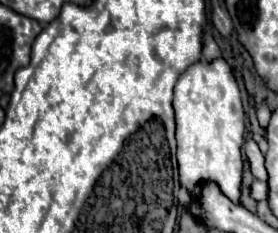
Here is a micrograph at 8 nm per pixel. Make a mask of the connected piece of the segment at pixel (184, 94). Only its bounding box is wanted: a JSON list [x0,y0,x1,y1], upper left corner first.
[174,57,244,203]

